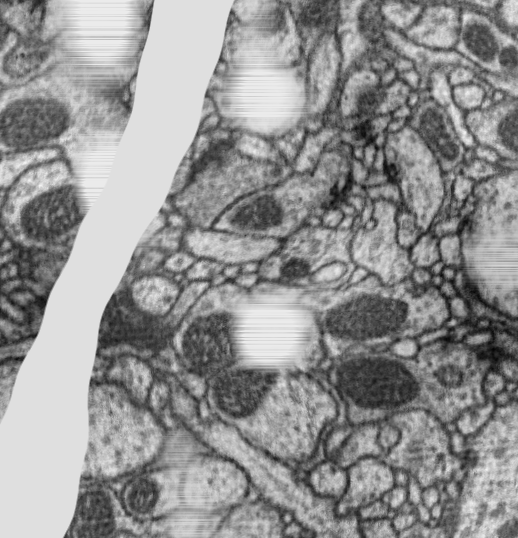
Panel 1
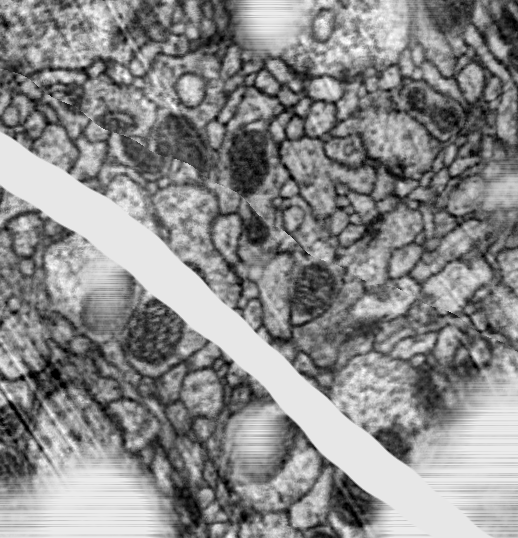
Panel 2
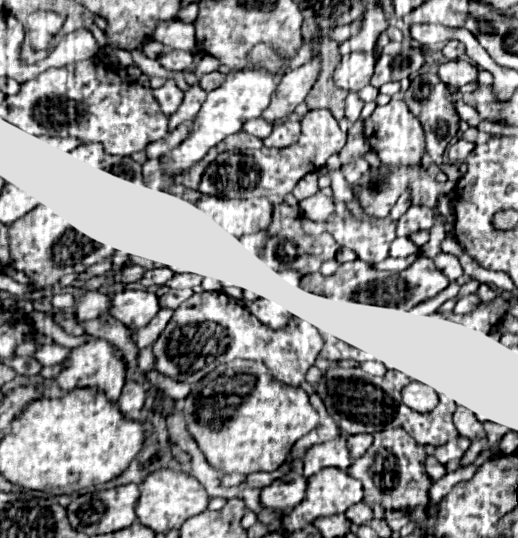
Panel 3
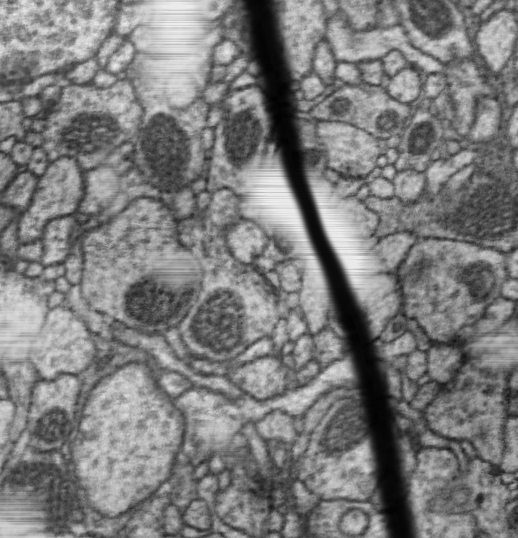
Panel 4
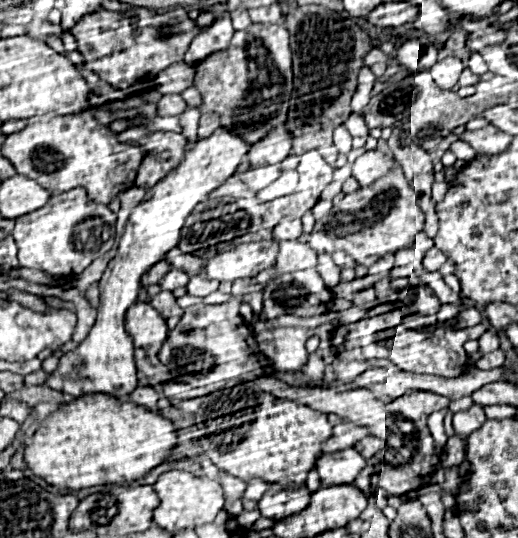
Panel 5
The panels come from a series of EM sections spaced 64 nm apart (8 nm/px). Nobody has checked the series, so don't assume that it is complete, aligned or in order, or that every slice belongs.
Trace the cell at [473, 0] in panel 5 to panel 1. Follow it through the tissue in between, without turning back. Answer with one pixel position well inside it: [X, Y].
[517, 11]

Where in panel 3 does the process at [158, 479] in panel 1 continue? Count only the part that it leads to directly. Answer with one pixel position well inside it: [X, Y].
[106, 512]

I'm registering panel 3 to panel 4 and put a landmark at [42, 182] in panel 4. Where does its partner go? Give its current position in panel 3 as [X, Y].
[338, 511]

